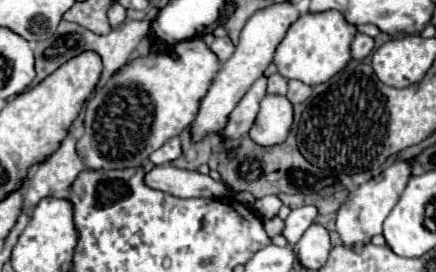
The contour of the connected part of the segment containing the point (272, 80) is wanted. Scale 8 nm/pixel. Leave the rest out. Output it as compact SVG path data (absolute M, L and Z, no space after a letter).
M273 73L267 79L267 93L275 93L275 95L285 95L287 93L287 79L279 73Z

